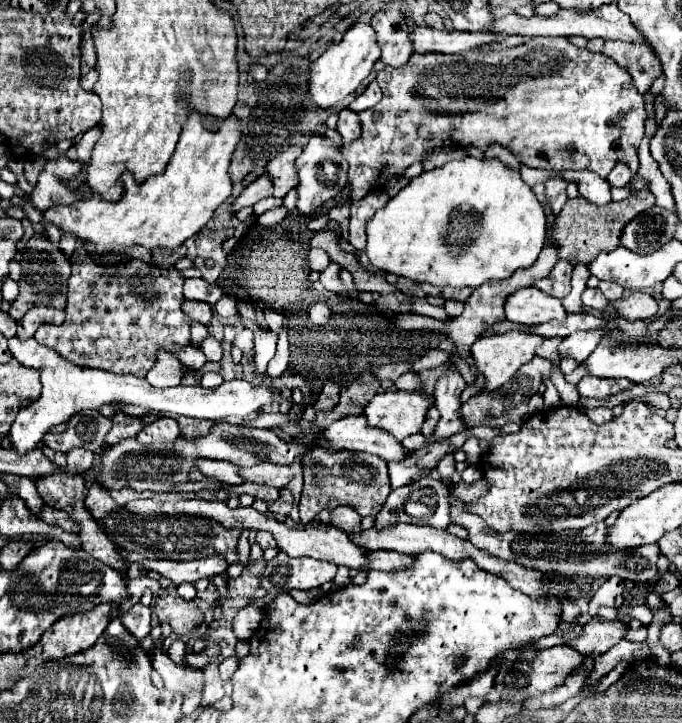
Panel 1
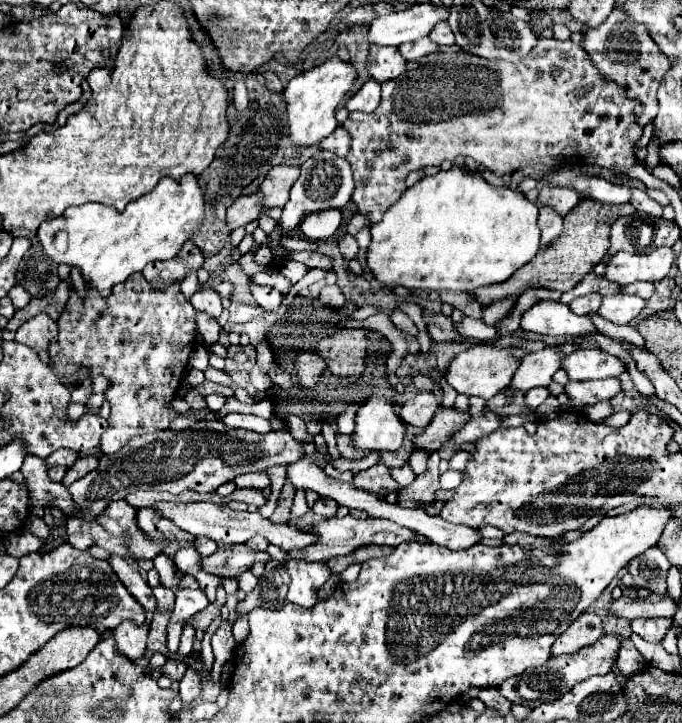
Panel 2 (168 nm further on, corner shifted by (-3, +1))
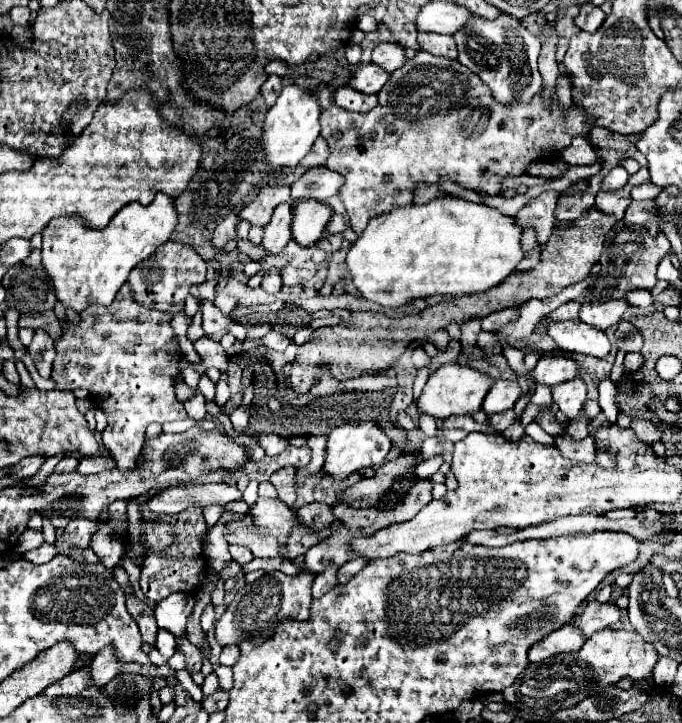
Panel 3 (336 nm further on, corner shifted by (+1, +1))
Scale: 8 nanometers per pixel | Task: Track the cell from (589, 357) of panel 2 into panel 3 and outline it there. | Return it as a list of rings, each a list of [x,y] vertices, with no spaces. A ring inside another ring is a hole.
[[[542,355],[532,371],[538,385],[556,385],[574,379],[578,373],[578,363],[566,355]]]

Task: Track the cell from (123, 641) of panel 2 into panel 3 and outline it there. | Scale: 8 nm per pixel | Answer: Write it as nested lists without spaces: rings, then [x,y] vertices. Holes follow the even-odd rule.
[[[104,647],[90,663],[88,671],[90,671],[90,679],[94,683],[94,687],[104,687],[114,675],[120,673],[122,663],[118,663],[112,655],[112,647]]]

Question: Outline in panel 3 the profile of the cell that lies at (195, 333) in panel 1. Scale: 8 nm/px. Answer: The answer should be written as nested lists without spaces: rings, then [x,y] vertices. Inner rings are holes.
[[[227,372],[221,373],[220,381],[216,385],[216,395],[214,395],[214,401],[218,405],[226,405],[230,399],[230,389],[228,389],[228,375]]]

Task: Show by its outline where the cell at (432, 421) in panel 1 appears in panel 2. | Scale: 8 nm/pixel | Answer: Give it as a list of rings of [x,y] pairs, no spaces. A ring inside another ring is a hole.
[[[416,393],[416,397],[400,407],[400,417],[408,423],[418,427],[420,431],[432,421],[438,409],[438,401],[432,393]]]

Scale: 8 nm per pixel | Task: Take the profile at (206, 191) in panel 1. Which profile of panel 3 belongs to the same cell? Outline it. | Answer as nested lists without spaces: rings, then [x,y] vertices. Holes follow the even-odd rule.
[[[162,193],[148,207],[140,203],[126,205],[104,229],[86,229],[76,217],[52,219],[42,231],[40,251],[42,267],[54,283],[56,299],[74,313],[82,313],[92,303],[110,305],[128,279],[128,273],[170,239],[176,219],[174,201]]]

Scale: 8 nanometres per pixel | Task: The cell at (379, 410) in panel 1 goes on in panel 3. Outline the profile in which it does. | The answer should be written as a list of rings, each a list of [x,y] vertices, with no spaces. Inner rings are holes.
[[[360,423],[360,425],[342,425],[332,429],[326,443],[326,455],[324,455],[324,467],[322,473],[330,475],[334,481],[344,481],[352,473],[364,469],[364,467],[380,467],[390,451],[392,443],[384,435],[384,431],[374,423]]]

